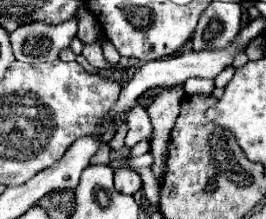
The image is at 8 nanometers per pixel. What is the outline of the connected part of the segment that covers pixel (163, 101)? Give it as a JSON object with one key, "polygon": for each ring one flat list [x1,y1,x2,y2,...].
{"polygon":[[168,88,162,90,156,100,148,106,148,116,152,120,152,140,150,140,150,154,154,156,154,164,150,166,150,170,156,176,156,182,160,184,160,180,164,178,164,172,168,168,168,136,172,132,174,120,180,112,180,100,184,96,182,88]]}

